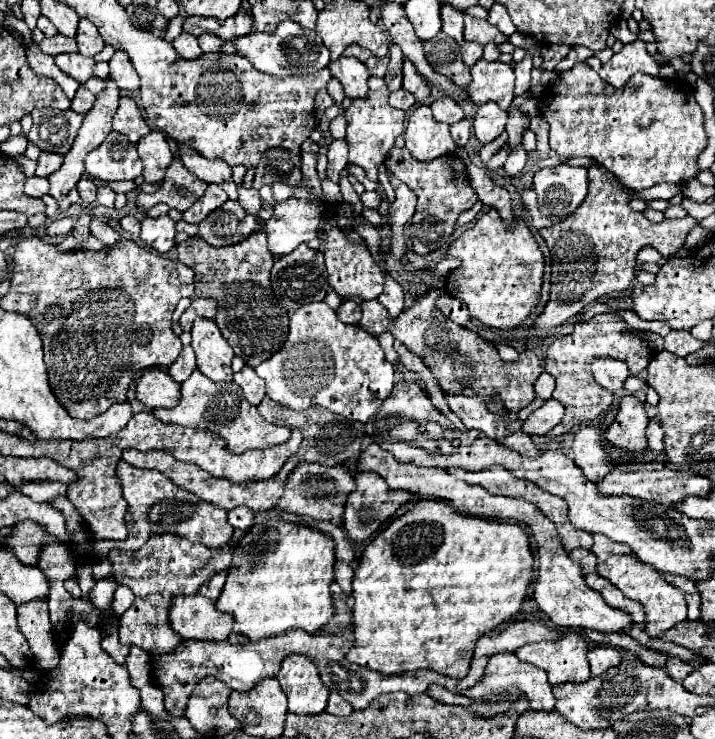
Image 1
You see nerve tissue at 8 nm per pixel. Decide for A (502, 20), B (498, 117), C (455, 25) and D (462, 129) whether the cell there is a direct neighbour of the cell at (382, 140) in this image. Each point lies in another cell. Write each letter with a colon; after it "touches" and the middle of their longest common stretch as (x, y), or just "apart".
A: apart
B: apart
C: apart
D: apart

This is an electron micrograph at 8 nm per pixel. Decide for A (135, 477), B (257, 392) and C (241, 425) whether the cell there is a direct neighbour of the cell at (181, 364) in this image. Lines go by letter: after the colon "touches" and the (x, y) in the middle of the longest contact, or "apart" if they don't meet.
A: apart
B: apart
C: touches (189, 376)

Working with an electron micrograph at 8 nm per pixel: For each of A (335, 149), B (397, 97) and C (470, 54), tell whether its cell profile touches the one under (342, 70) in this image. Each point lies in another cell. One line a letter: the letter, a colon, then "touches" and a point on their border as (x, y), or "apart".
A: apart
B: apart
C: apart

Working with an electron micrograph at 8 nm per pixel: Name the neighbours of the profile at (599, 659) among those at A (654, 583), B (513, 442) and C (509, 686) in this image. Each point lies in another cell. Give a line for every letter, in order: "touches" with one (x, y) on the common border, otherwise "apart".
A: apart
B: apart
C: apart

